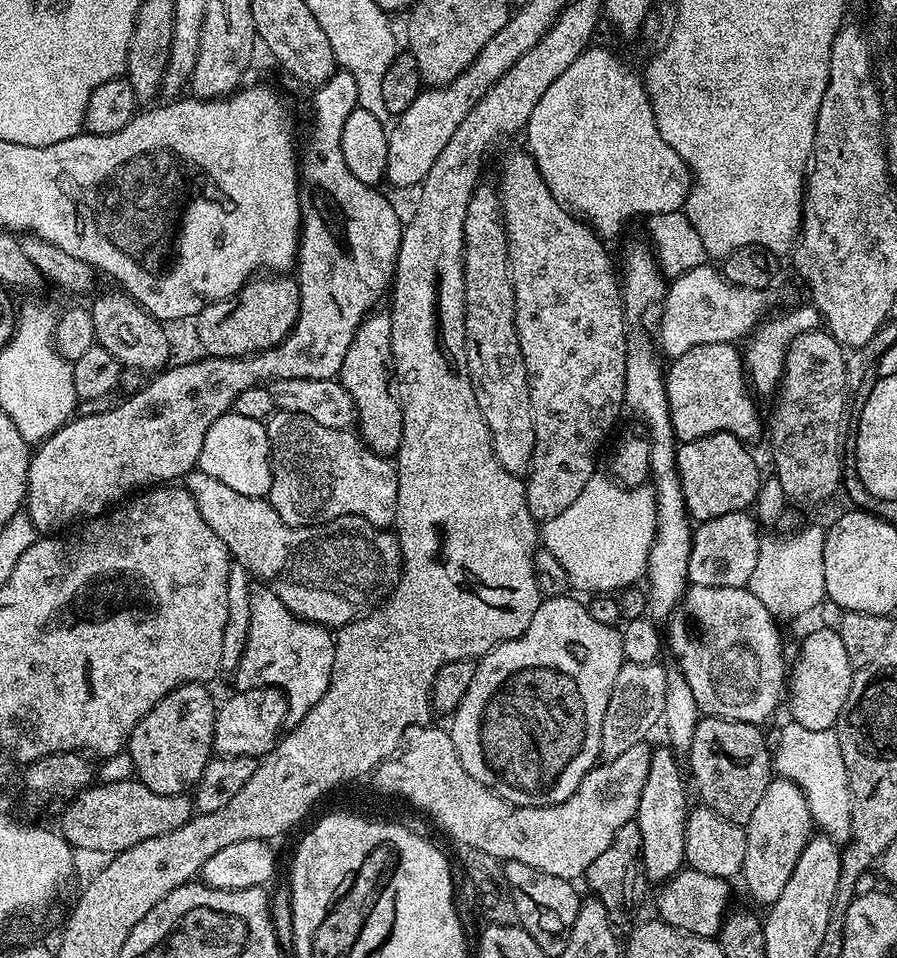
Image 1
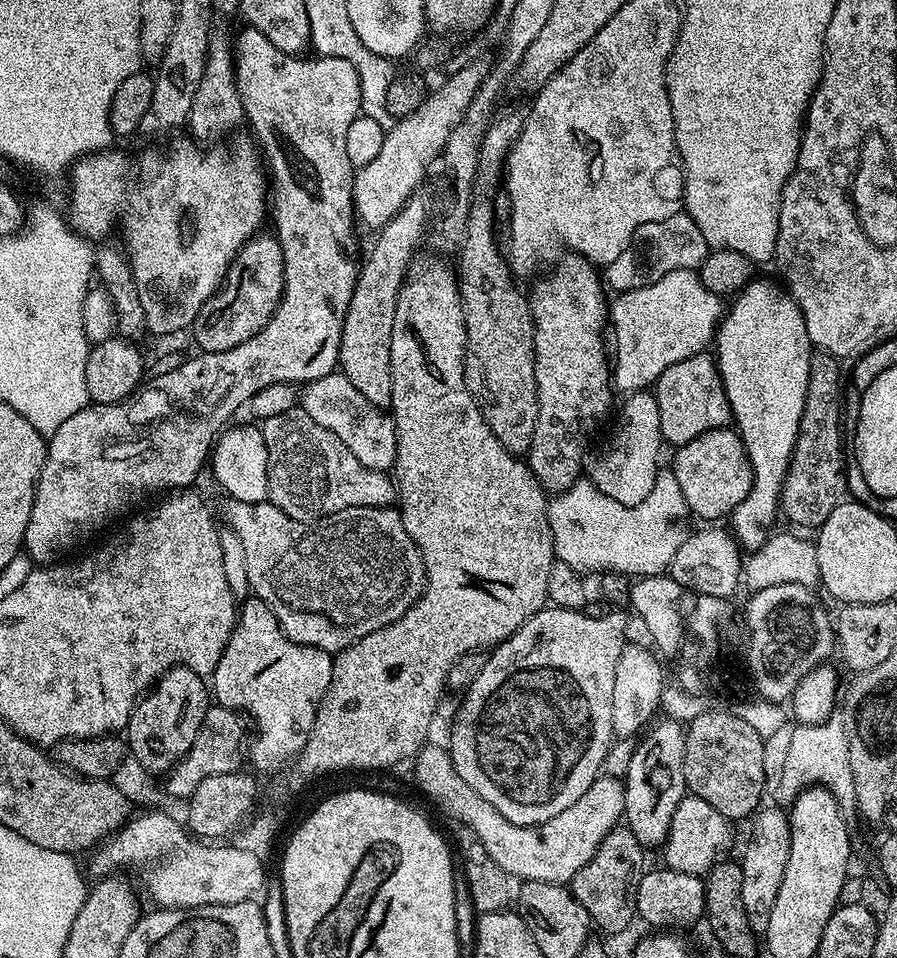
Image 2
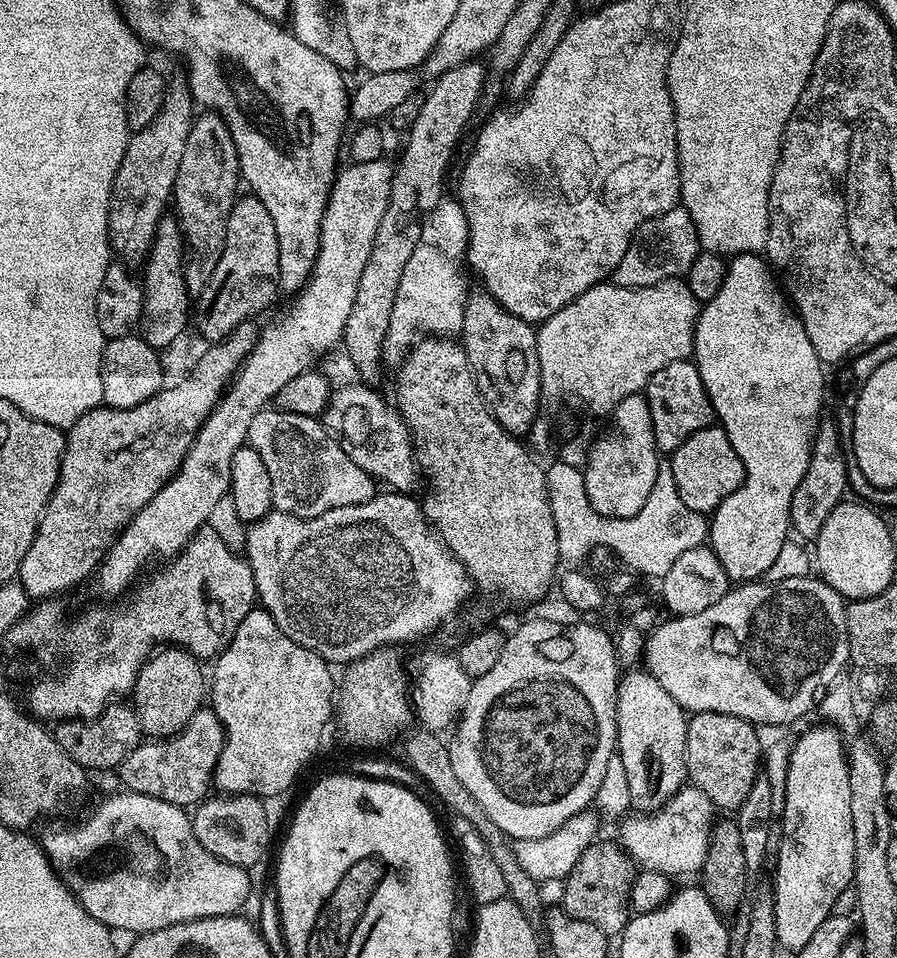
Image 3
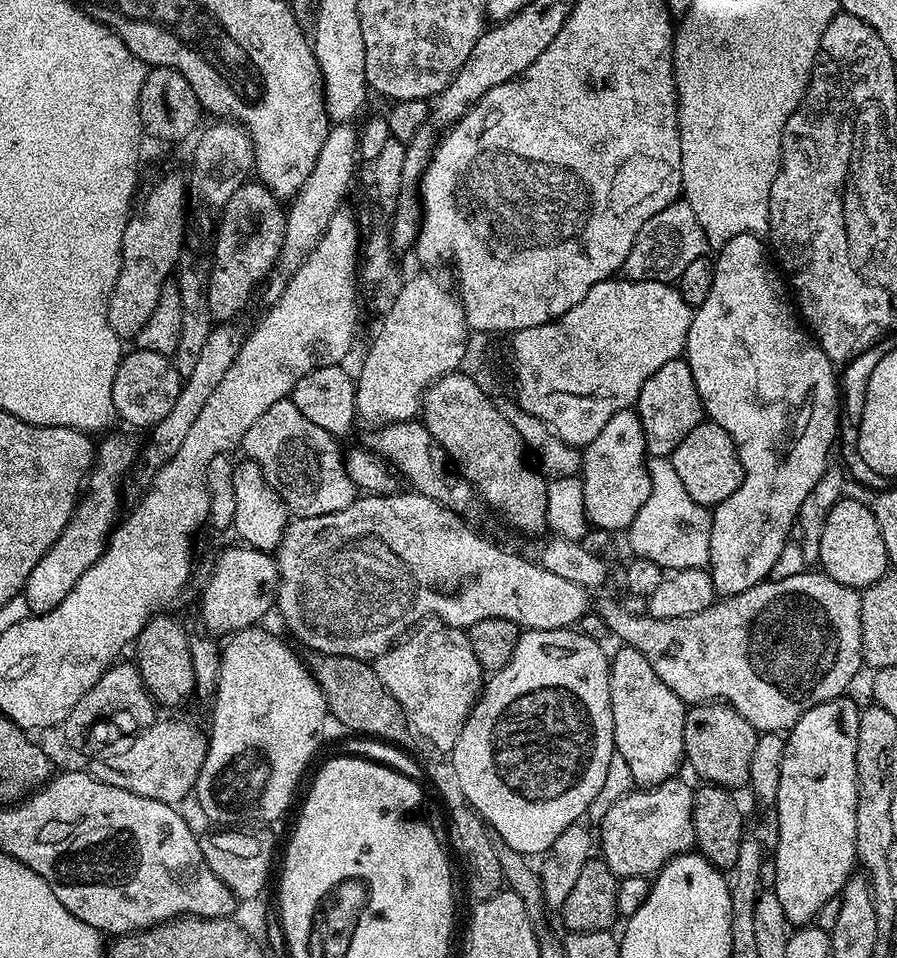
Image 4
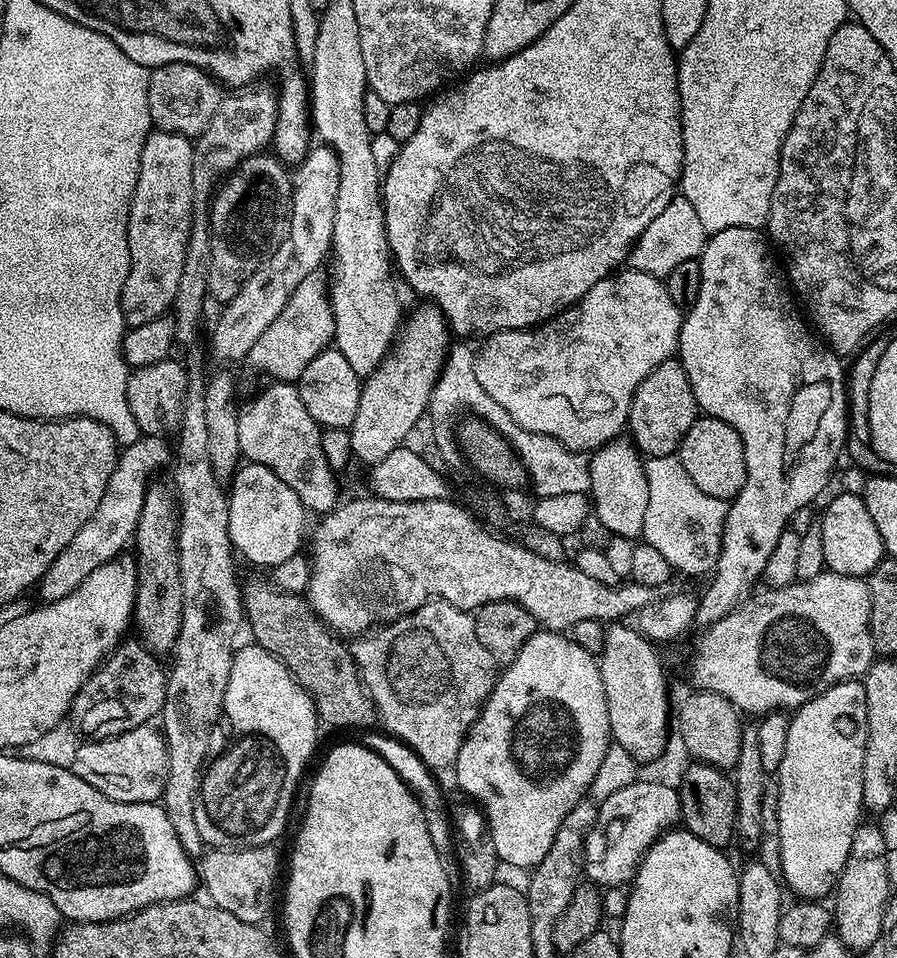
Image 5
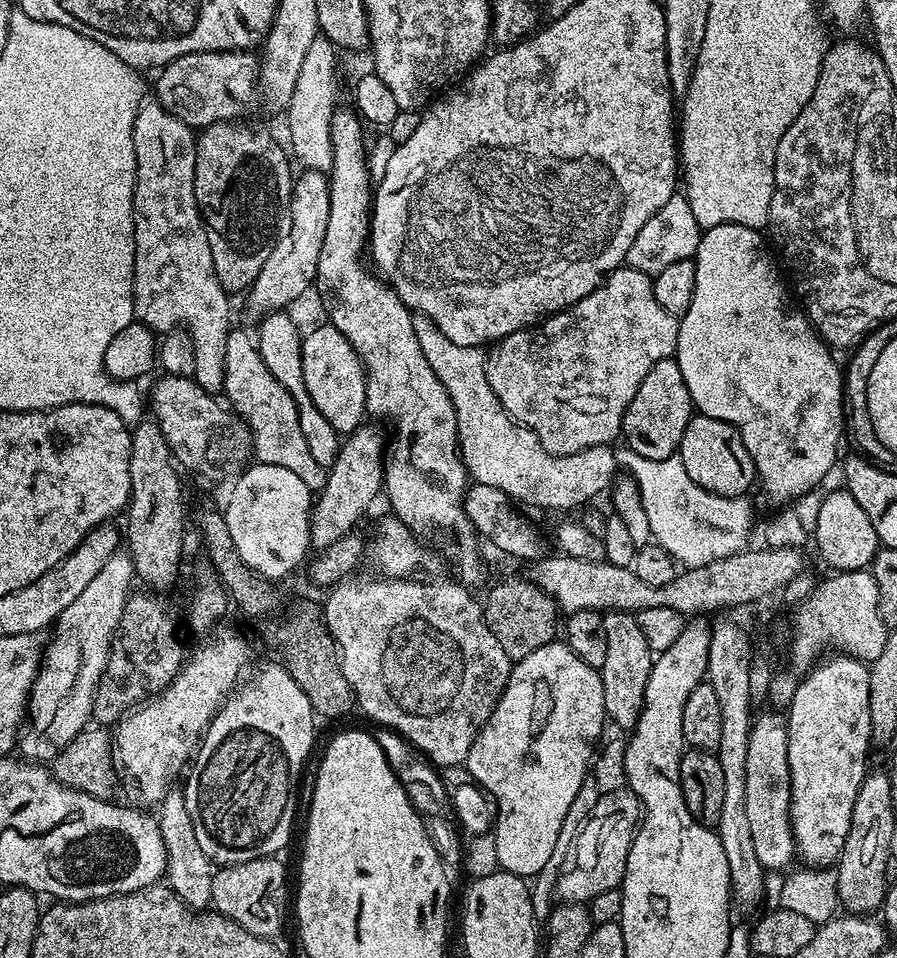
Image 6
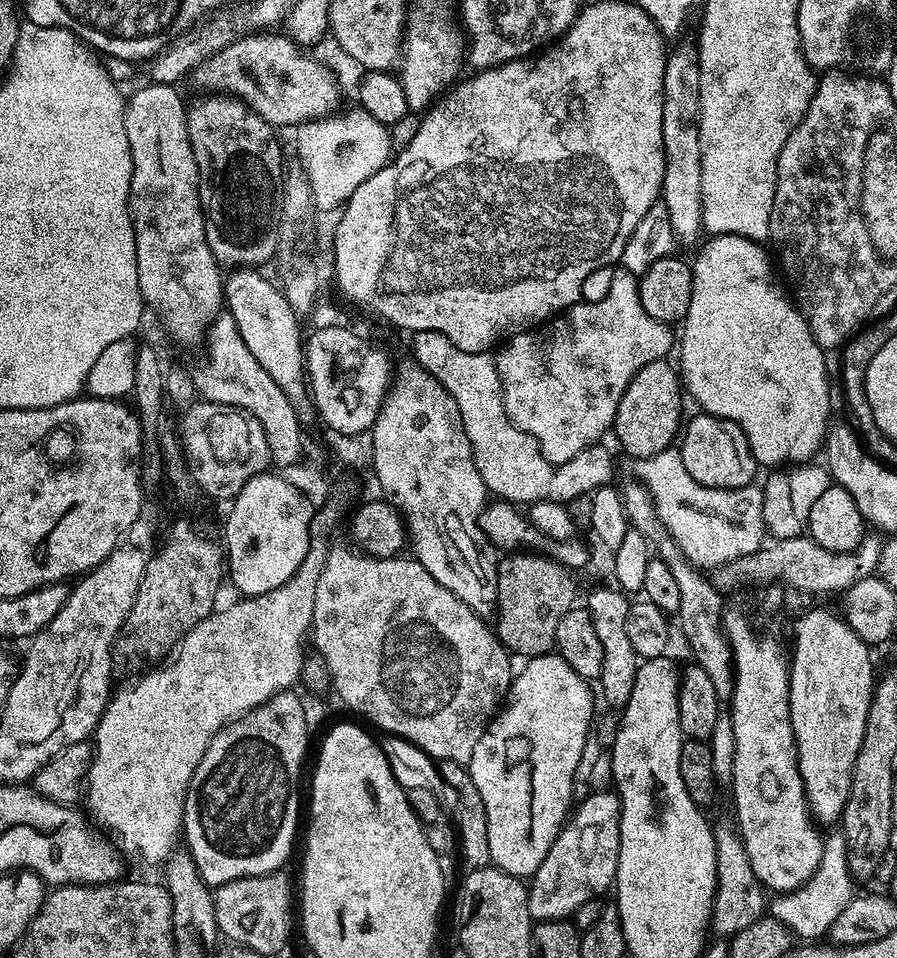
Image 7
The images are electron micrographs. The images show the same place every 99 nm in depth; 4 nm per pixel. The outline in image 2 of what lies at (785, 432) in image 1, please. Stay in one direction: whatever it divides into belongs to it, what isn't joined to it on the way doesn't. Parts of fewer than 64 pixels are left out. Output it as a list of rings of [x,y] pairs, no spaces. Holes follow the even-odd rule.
[[[816,354],[810,366],[810,382],[806,390],[806,406],[798,426],[798,438],[792,461],[780,491],[782,516],[797,529],[819,530],[830,518],[830,510],[845,499],[844,444],[840,441],[840,368],[837,357]]]

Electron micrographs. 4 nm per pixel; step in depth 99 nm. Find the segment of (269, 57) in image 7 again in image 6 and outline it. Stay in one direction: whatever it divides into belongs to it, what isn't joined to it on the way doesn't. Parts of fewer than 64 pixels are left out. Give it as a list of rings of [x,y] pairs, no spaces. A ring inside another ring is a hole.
[[[248,50],[235,52],[195,52],[186,54],[182,58],[174,58],[169,64],[159,69],[156,80],[155,103],[161,104],[174,118],[178,118],[183,124],[187,124],[193,130],[201,130],[221,122],[232,122],[244,112],[252,103],[258,100],[257,84],[259,82],[259,59],[252,57]]]

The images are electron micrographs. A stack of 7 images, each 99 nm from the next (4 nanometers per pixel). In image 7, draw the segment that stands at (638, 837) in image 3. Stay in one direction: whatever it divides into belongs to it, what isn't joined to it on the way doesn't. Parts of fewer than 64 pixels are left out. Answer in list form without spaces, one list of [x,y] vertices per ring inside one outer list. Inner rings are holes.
[[[589,791],[584,801],[575,805],[558,838],[550,846],[542,866],[530,878],[528,889],[528,909],[533,921],[562,920],[571,917],[582,906],[582,902],[603,897],[604,891],[616,883],[616,863],[620,849],[620,798],[615,791]]]

